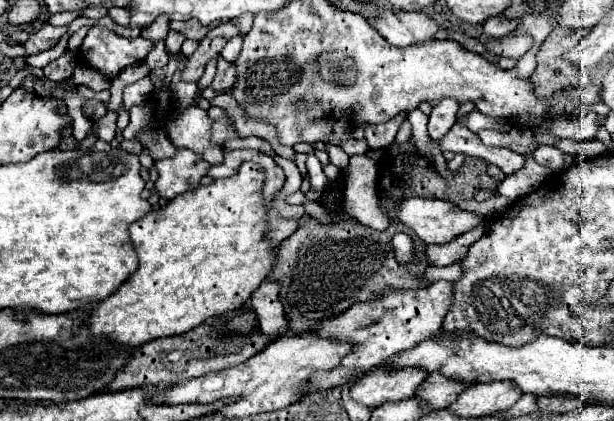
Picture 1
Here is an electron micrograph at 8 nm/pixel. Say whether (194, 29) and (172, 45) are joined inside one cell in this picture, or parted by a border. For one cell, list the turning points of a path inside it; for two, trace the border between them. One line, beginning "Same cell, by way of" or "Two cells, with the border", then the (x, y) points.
Two cells, with the border (171, 29), (175, 30), (176, 32), (181, 32), (182, 34), (184, 34), (184, 36), (186, 36), (187, 39)

